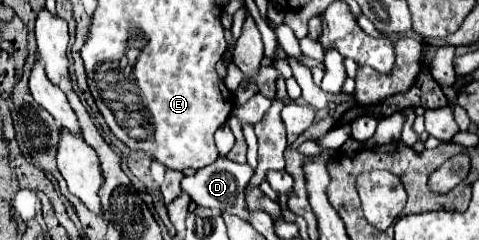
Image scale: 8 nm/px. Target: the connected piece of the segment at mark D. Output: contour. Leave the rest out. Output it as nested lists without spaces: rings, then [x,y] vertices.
[[[217,158],[213,164],[199,168],[195,174],[189,174],[181,180],[181,190],[197,204],[197,206],[205,206],[205,208],[213,208],[213,210],[221,210],[221,212],[229,212],[239,216],[241,220],[249,222],[249,214],[251,210],[245,204],[245,196],[243,196],[243,188],[245,184],[251,180],[253,176],[253,168],[249,164],[239,164],[239,162],[231,162],[227,158]]]

